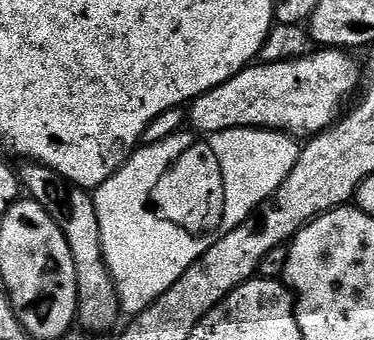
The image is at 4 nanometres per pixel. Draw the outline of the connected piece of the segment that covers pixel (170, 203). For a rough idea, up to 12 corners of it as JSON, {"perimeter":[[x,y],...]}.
{"perimeter":[[283,131],[141,145],[92,194],[128,316],[267,202]]}

